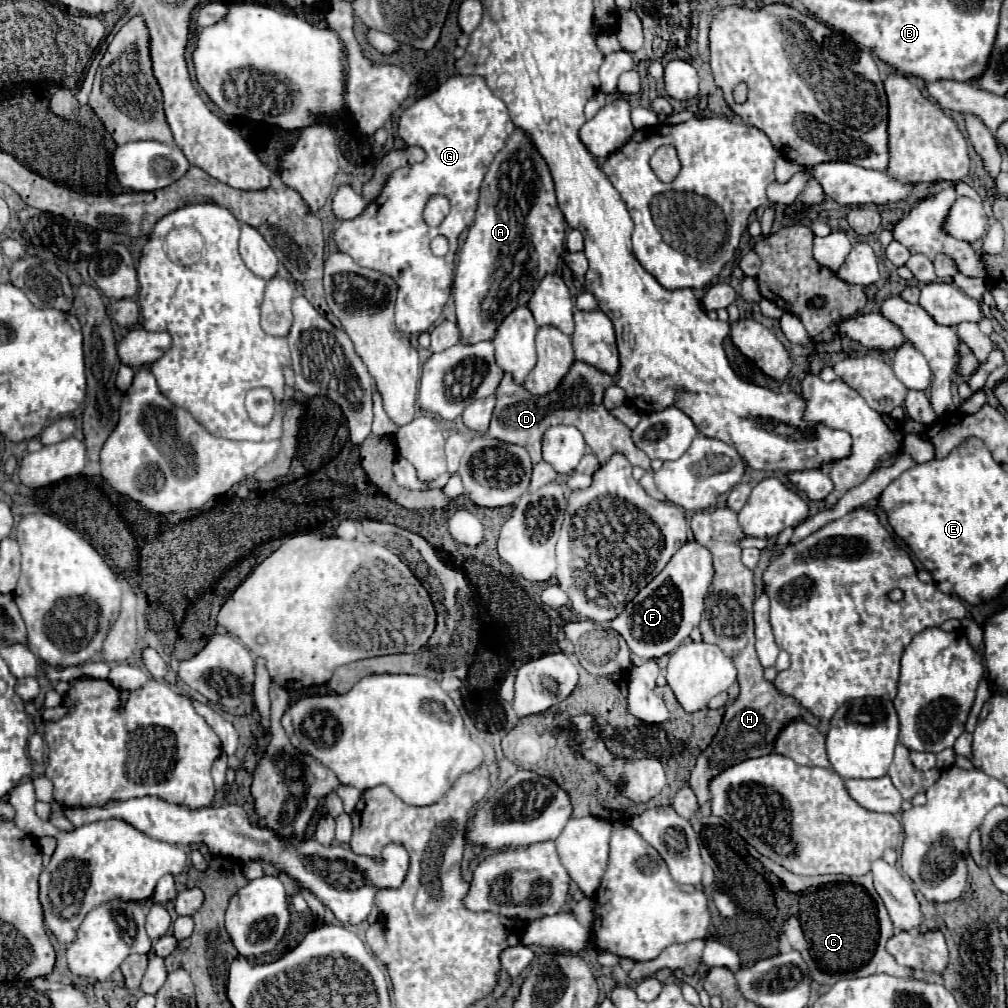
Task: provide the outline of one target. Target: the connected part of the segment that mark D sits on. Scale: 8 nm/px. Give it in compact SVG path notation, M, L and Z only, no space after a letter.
M575 361L555 391L537 397L537 395L531 395L523 385L517 385L513 375L505 373L501 385L497 387L497 407L495 407L491 427L487 433L505 443L515 443L515 445L527 447L531 461L537 465L543 461L541 439L543 439L545 431L553 425L573 425L583 433L585 443L597 455L599 465L605 465L611 459L611 455L623 453L631 465L637 465L637 467L649 471L651 459L645 457L645 453L641 453L633 445L633 441L629 441L631 429L621 425L617 419L613 419L611 413L601 405L603 391L613 383L615 383L615 377L611 373L605 373L589 363Z

